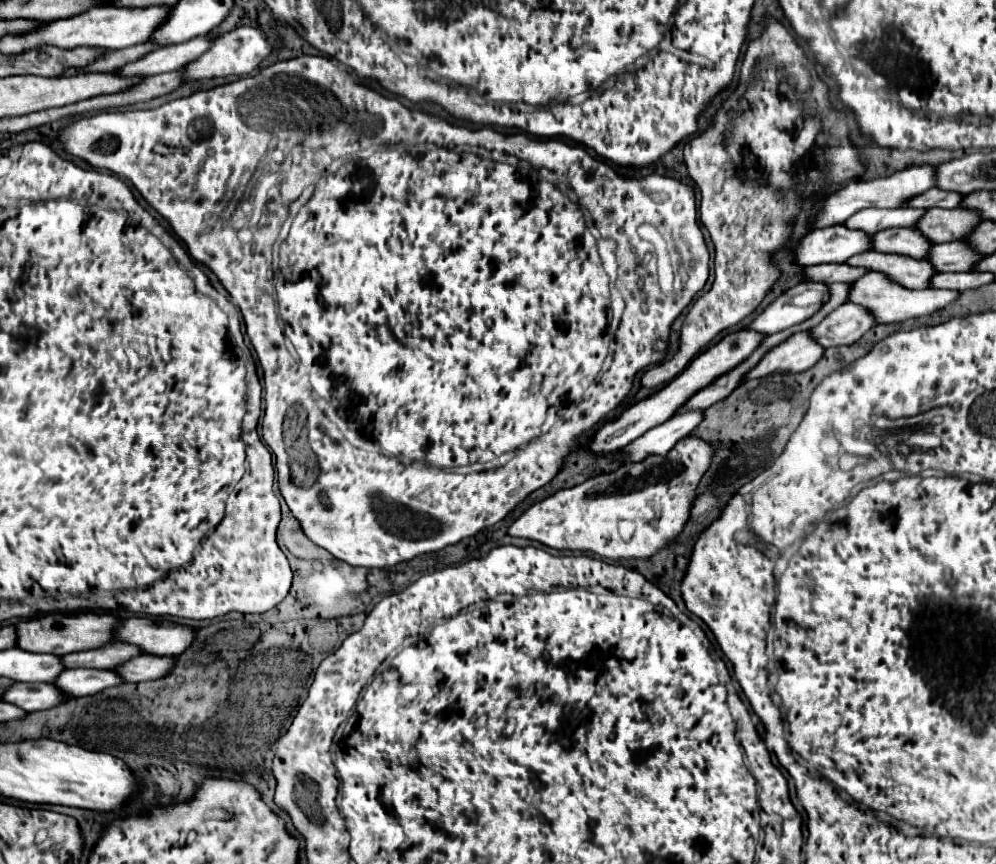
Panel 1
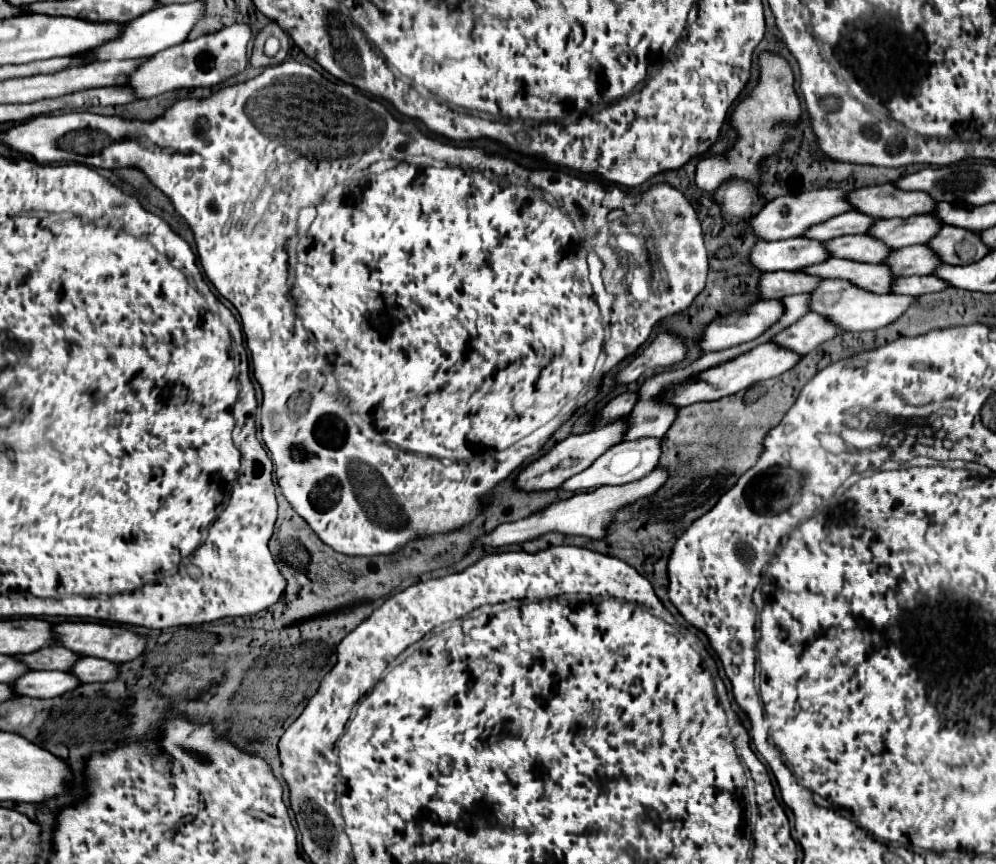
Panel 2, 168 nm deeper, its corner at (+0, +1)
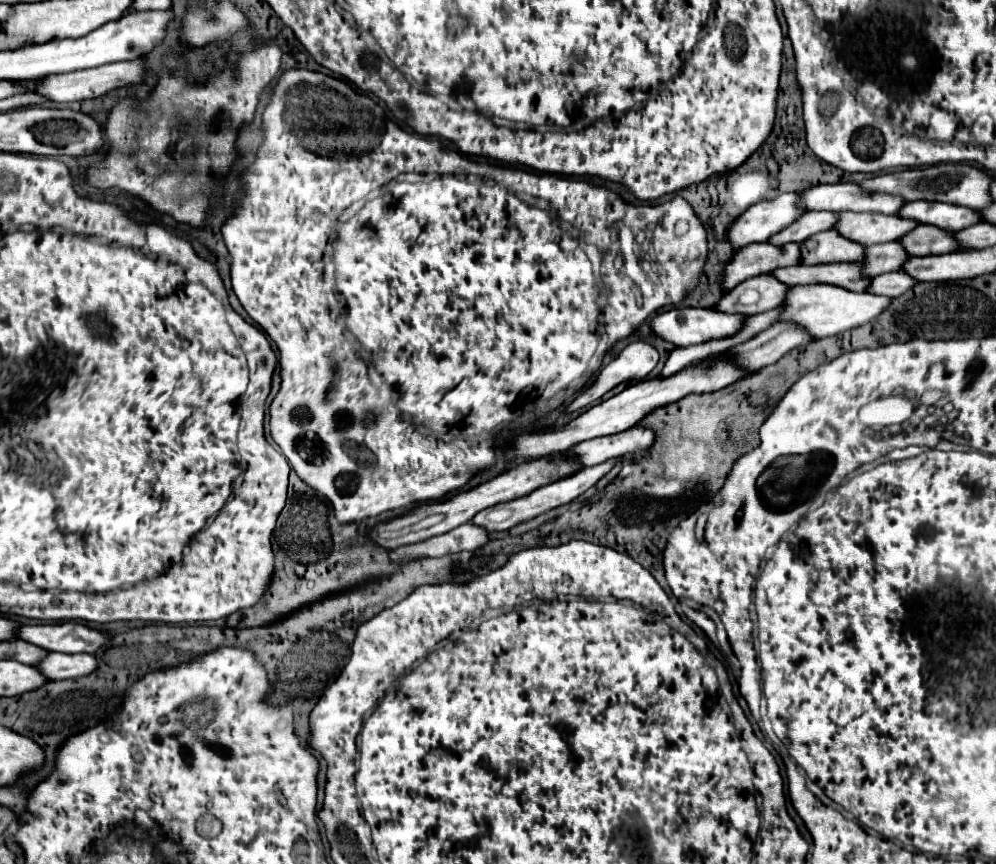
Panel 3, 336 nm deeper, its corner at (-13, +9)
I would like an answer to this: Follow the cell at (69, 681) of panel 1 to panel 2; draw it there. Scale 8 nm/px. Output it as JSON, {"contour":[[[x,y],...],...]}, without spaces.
{"contour":[[[29,672],[23,678],[17,678],[17,682],[11,682],[17,696],[27,698],[55,698],[77,686],[77,678],[69,672]]]}

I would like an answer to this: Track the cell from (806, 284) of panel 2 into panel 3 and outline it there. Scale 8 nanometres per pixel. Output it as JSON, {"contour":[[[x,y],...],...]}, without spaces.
{"contour":[[[760,274],[744,280],[736,288],[724,294],[722,302],[716,306],[722,312],[738,312],[746,316],[754,316],[766,312],[774,306],[780,306],[790,292],[790,286],[778,282],[774,274]]]}

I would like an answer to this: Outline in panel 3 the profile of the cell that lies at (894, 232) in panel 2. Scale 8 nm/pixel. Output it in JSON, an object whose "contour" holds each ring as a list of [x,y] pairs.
{"contour":[[[846,212],[842,214],[834,230],[838,230],[846,238],[854,238],[856,242],[862,242],[864,246],[870,246],[870,244],[900,240],[904,234],[912,232],[916,226],[918,222],[908,218],[874,214],[874,212],[860,212],[860,214]]]}

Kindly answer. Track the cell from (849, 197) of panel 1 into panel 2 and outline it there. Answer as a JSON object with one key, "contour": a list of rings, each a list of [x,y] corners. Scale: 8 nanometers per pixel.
{"contour":[[[821,188],[821,190],[809,190],[795,196],[779,196],[763,206],[763,210],[749,220],[749,226],[753,226],[753,234],[757,234],[757,240],[765,242],[777,242],[793,236],[801,236],[809,226],[819,224],[827,218],[833,218],[837,214],[849,212],[851,206],[847,202],[847,192],[839,188]]]}

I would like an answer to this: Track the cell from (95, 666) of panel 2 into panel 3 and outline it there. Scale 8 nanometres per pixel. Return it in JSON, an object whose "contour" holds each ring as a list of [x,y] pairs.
{"contour":[[[50,652],[38,668],[50,676],[50,680],[66,680],[66,678],[80,678],[88,676],[98,670],[98,658],[94,654],[60,654]]]}

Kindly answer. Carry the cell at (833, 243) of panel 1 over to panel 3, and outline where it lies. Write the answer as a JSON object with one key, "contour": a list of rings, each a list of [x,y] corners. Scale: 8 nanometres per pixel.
{"contour":[[[770,242],[748,244],[738,250],[734,262],[730,262],[730,270],[726,270],[726,290],[732,290],[746,278],[758,276],[766,270],[776,270],[782,266],[796,266],[802,262],[800,244],[788,242],[782,246],[774,246]]]}

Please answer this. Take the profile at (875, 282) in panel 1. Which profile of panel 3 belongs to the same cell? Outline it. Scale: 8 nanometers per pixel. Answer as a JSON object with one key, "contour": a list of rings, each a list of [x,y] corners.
{"contour":[[[810,284],[810,286],[794,286],[790,290],[790,298],[786,298],[786,314],[782,314],[780,320],[794,320],[800,326],[806,326],[806,330],[812,334],[812,338],[826,338],[834,334],[842,334],[846,330],[852,330],[856,326],[862,326],[866,322],[872,322],[878,318],[894,298],[890,296],[878,296],[870,292],[850,292],[840,286],[832,284]]]}

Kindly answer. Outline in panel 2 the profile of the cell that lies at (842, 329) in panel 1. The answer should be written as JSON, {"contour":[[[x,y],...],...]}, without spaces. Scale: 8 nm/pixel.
{"contour":[[[809,312],[805,314],[805,318],[799,318],[793,326],[781,330],[781,334],[775,334],[771,342],[785,350],[793,350],[799,356],[805,356],[837,334],[841,334],[841,330],[831,326],[821,316]]]}

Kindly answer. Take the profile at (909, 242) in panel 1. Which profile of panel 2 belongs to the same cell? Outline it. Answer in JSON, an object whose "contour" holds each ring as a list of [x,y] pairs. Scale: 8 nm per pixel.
{"contour":[[[855,234],[855,236],[841,236],[825,242],[825,248],[831,250],[833,258],[849,258],[853,262],[869,262],[877,264],[883,262],[889,256],[889,248],[867,234]]]}

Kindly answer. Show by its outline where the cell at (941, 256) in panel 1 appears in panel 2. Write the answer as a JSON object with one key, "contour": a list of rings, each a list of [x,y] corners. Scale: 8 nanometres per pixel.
{"contour":[[[907,246],[901,250],[893,250],[889,258],[885,258],[885,266],[893,268],[897,276],[923,276],[933,274],[933,270],[941,264],[937,254],[927,246]]]}

